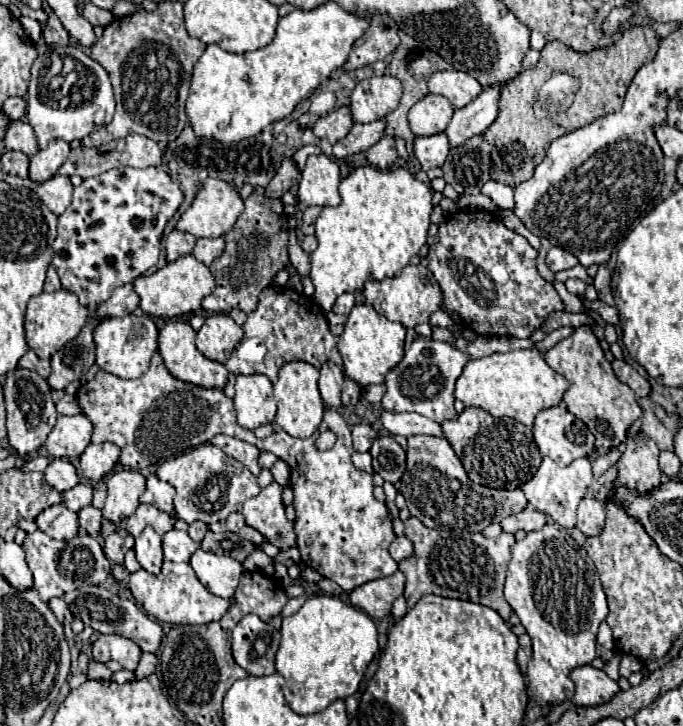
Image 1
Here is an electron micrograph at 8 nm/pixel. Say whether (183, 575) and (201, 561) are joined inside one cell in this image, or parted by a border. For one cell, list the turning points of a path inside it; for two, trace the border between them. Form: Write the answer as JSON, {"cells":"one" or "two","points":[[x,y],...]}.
{"cells":"two","points":[[190,563],[201,584],[207,590],[210,590],[215,596],[223,598],[234,596]]}

